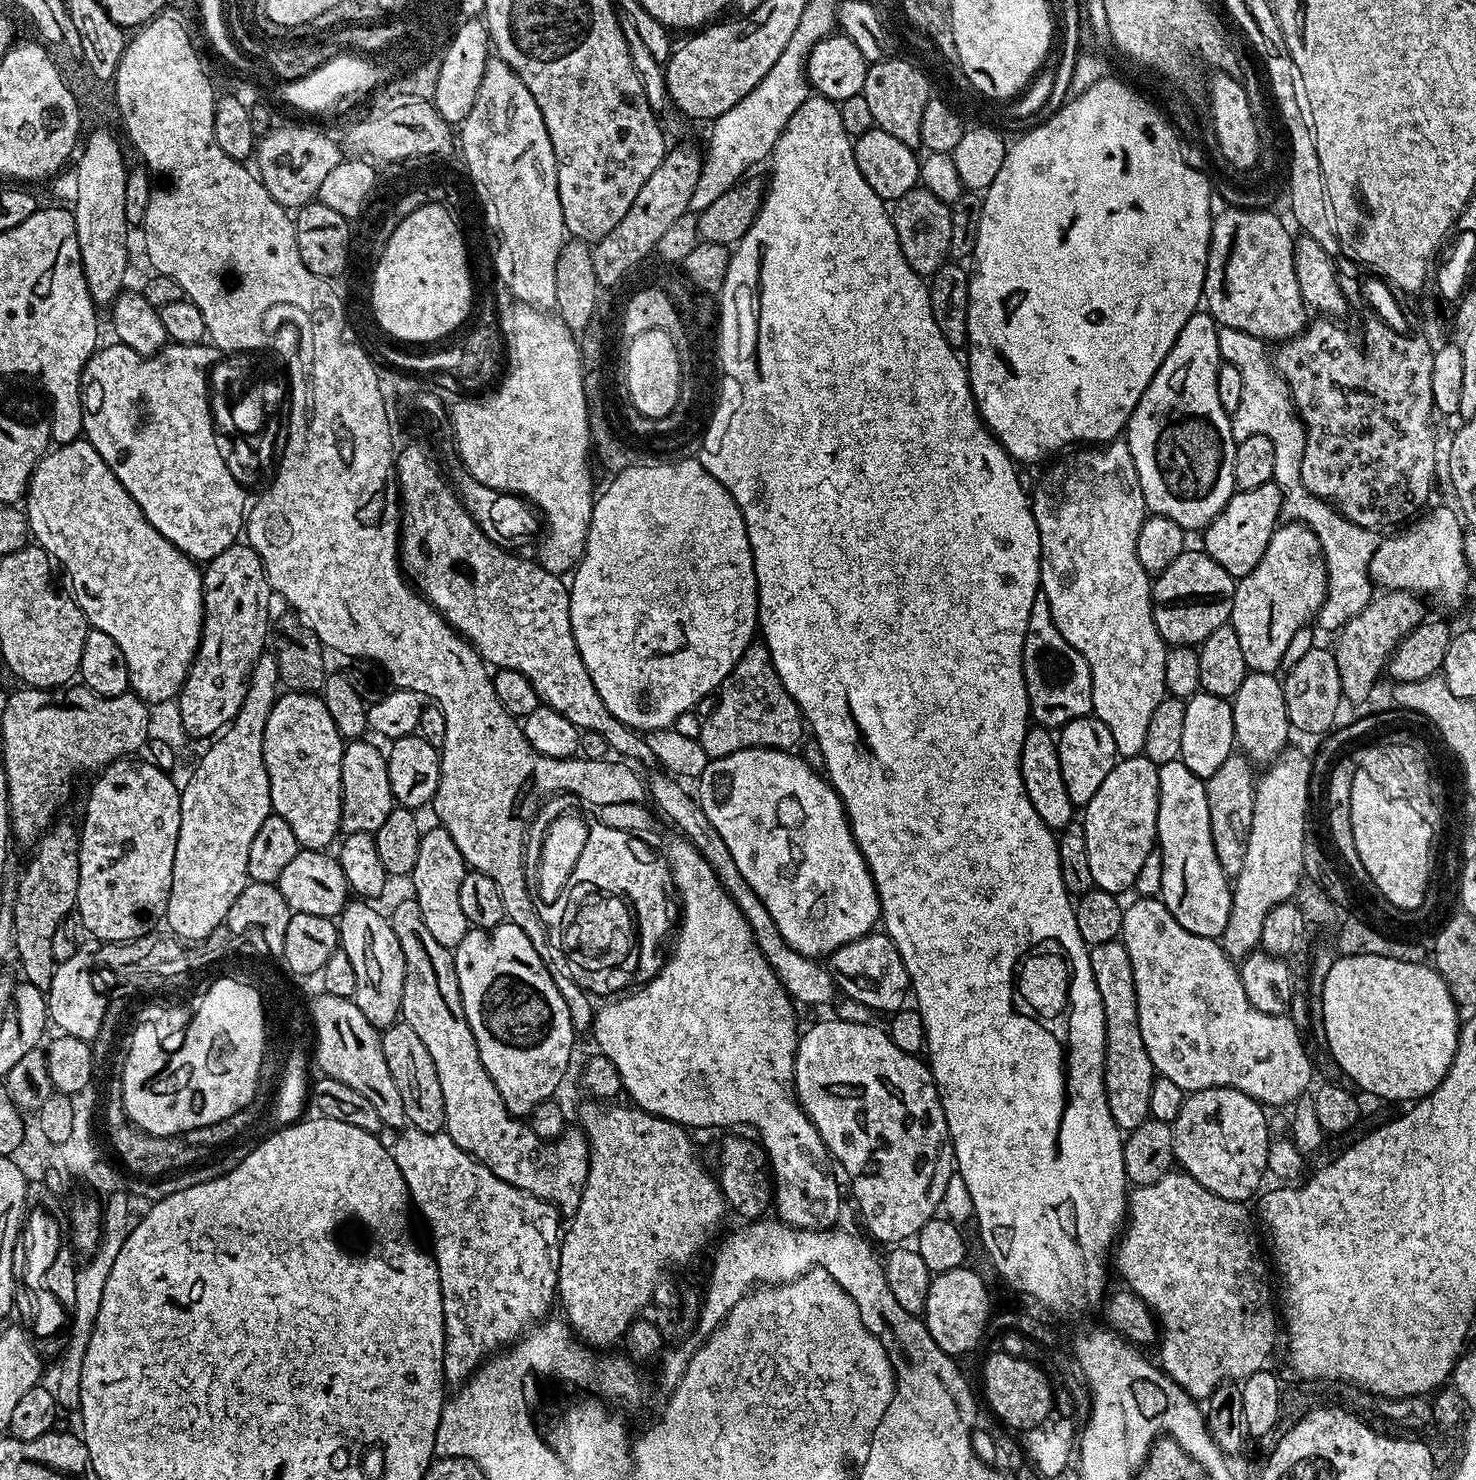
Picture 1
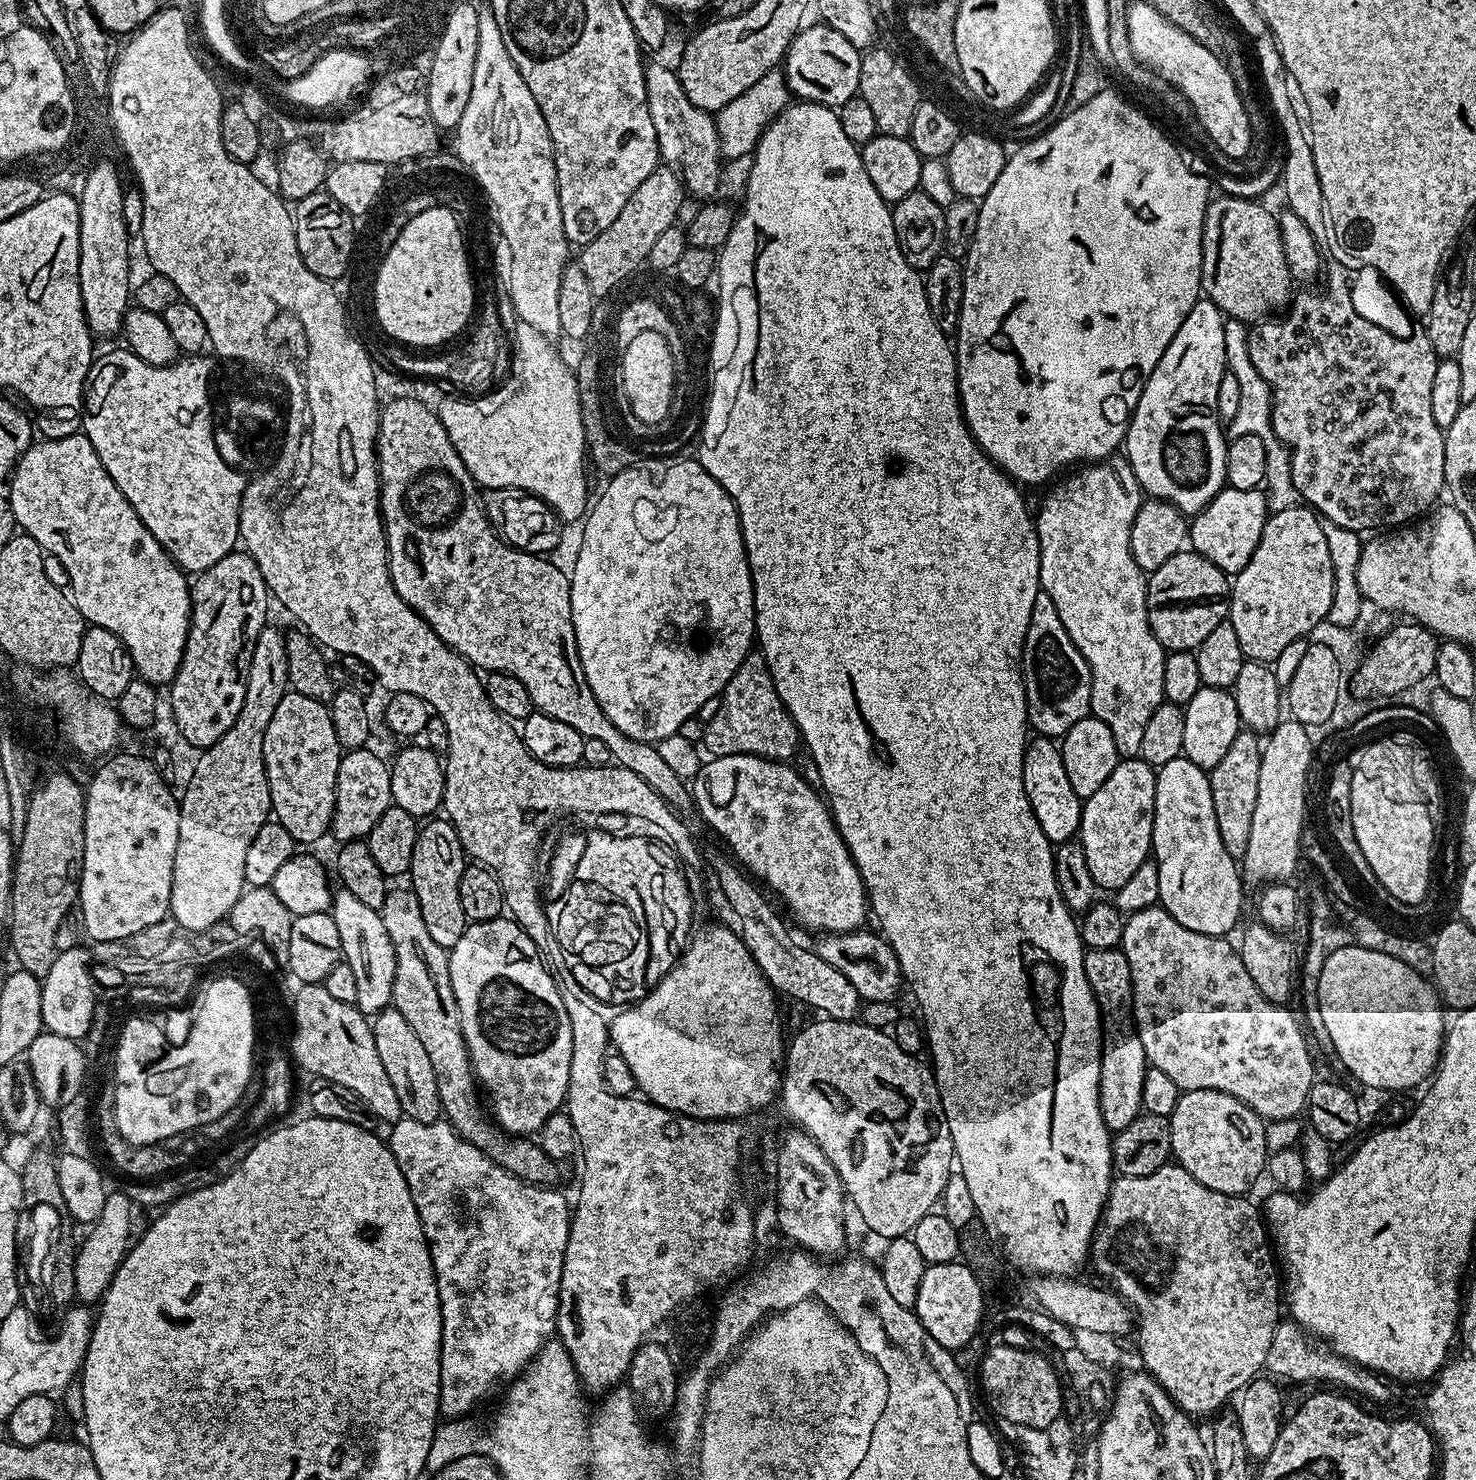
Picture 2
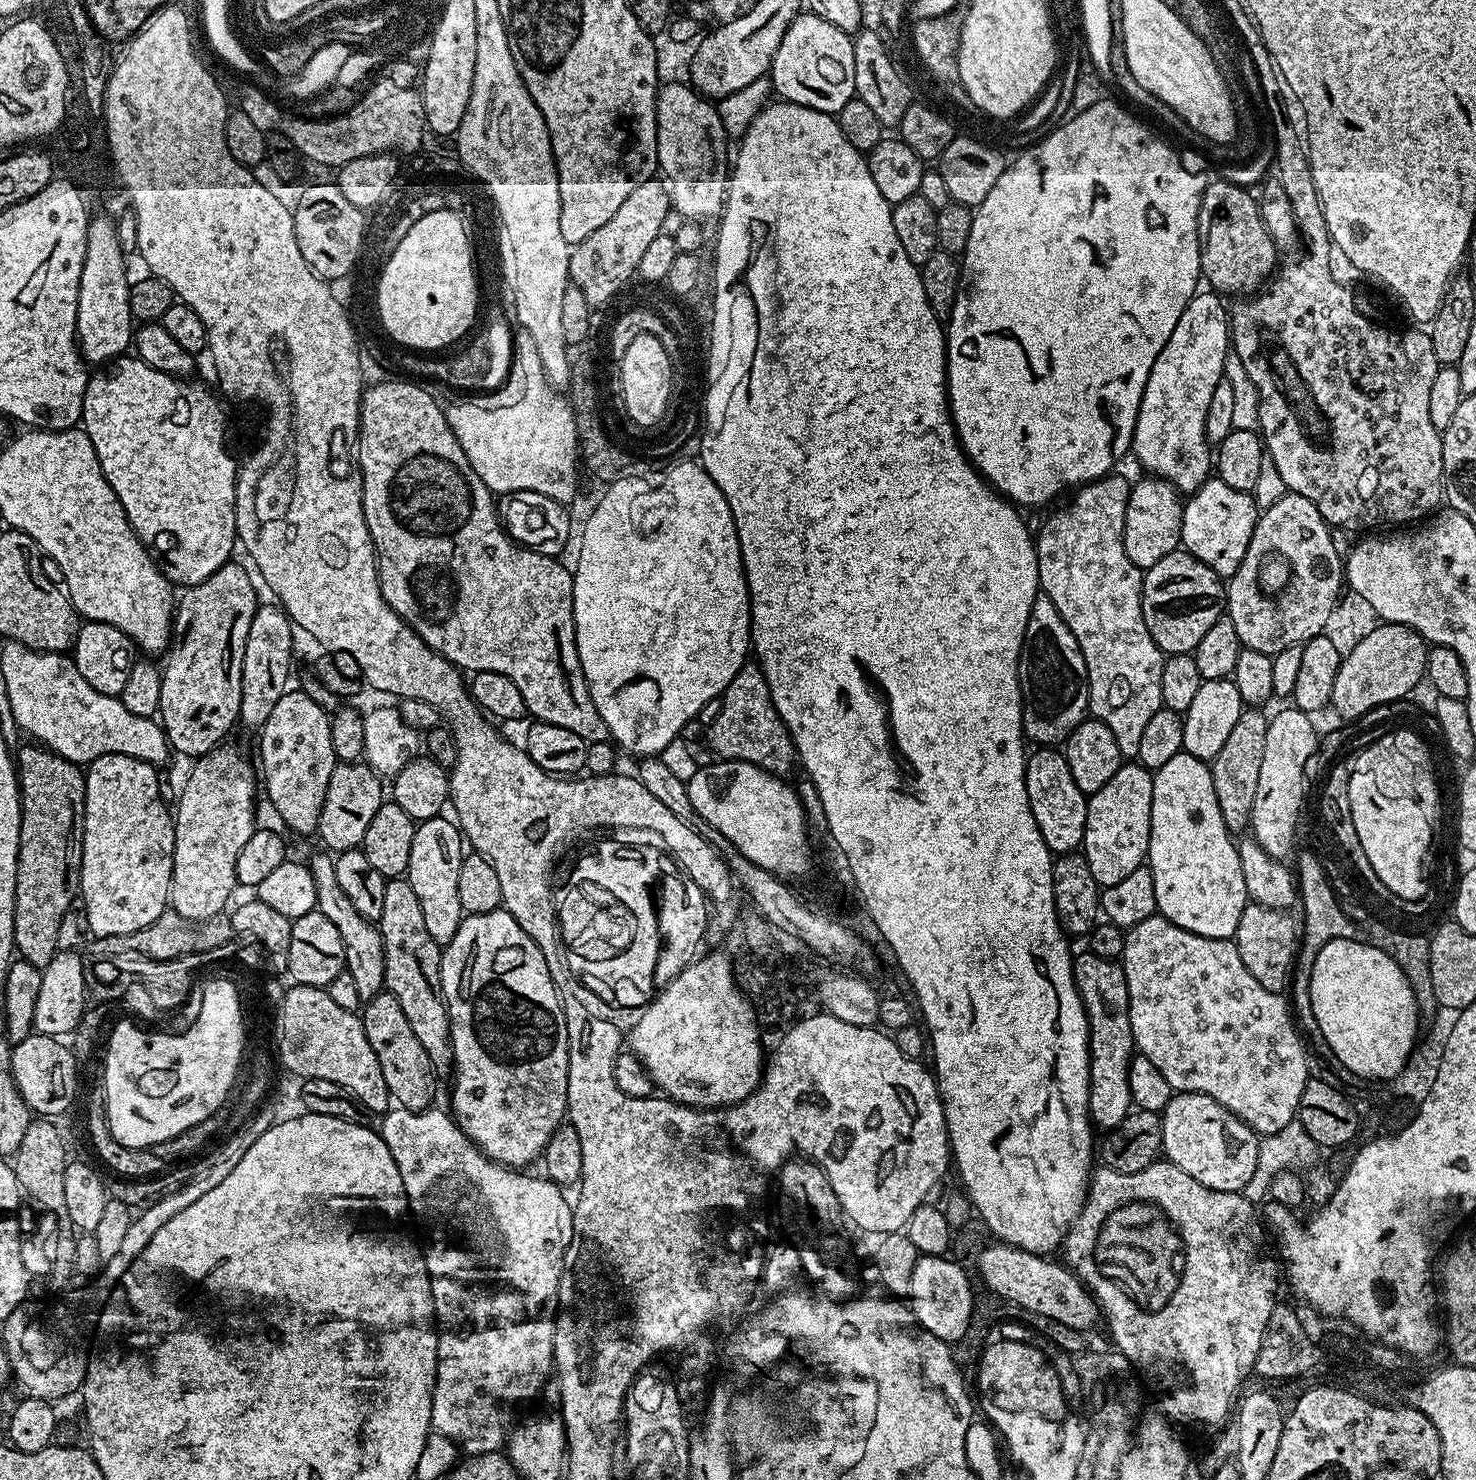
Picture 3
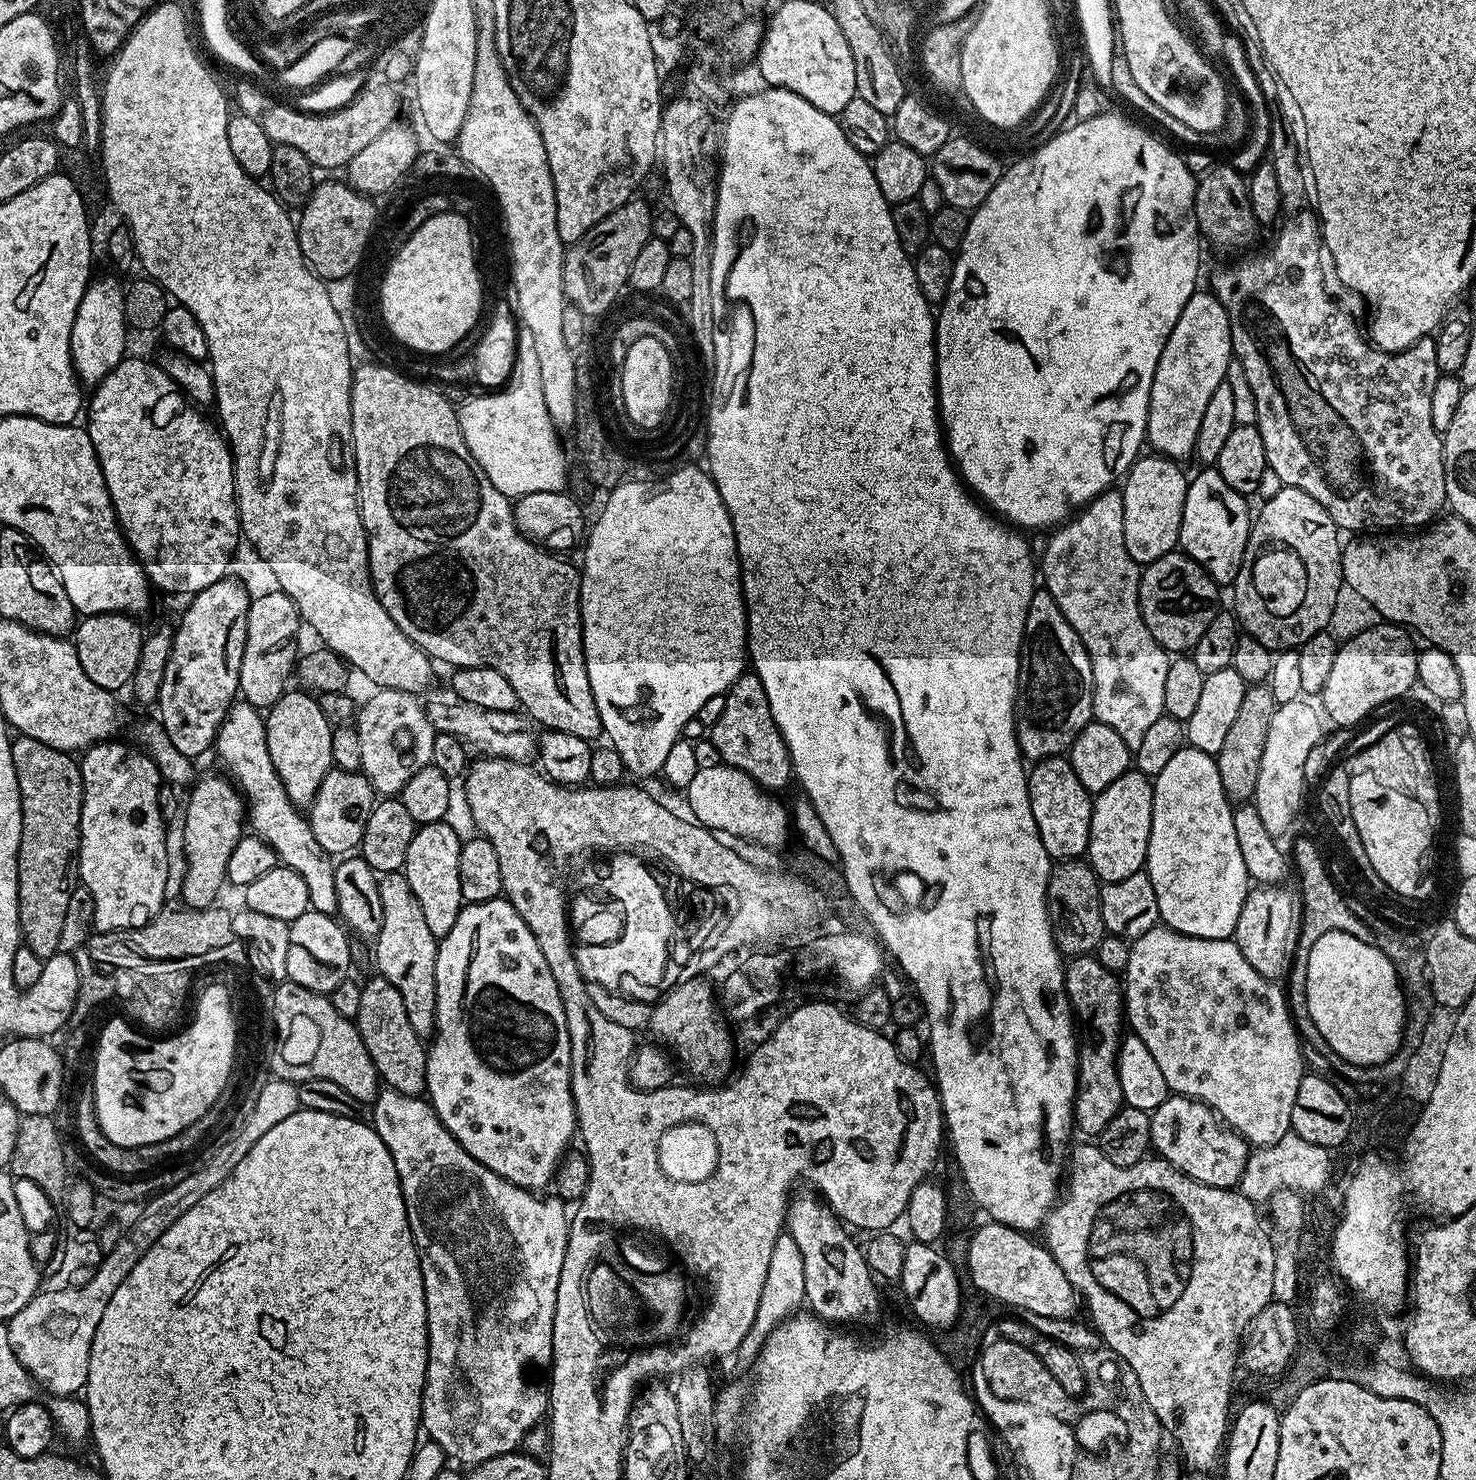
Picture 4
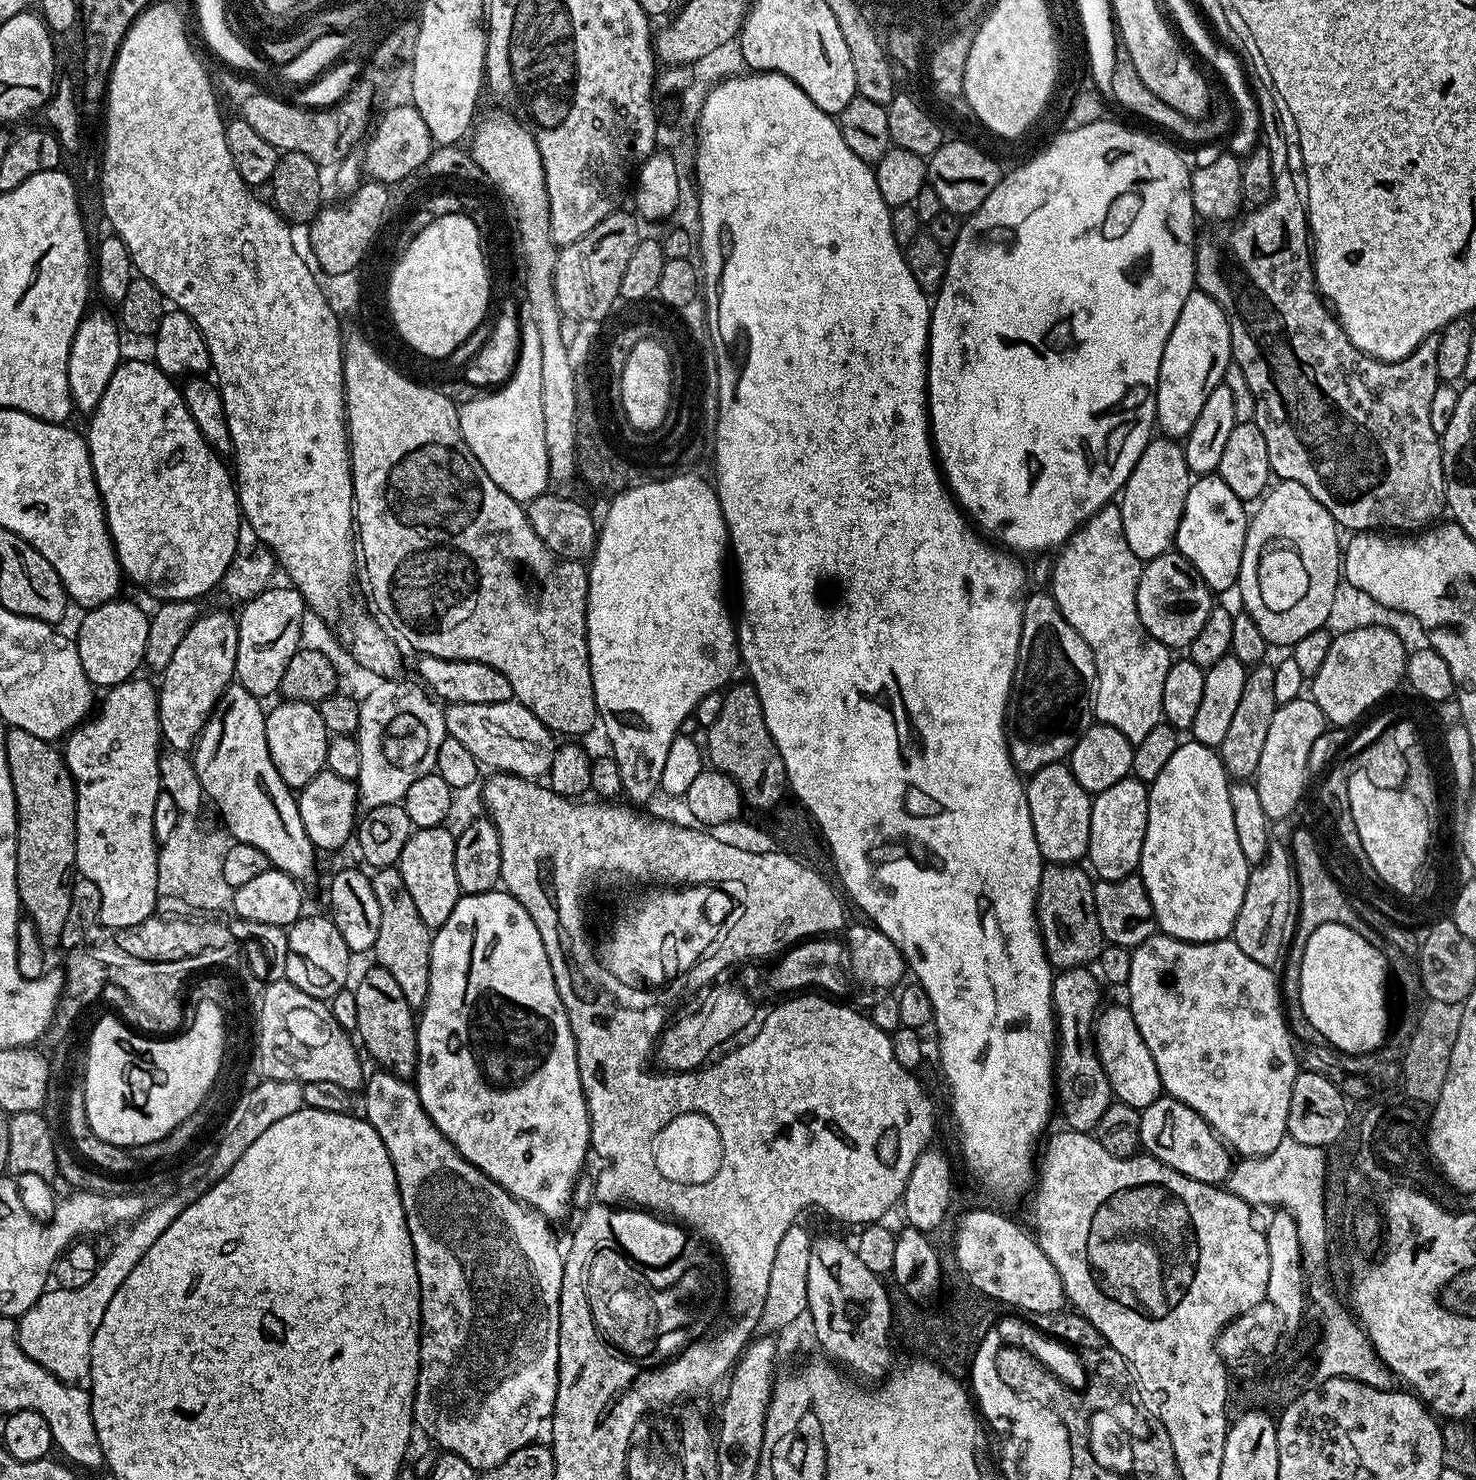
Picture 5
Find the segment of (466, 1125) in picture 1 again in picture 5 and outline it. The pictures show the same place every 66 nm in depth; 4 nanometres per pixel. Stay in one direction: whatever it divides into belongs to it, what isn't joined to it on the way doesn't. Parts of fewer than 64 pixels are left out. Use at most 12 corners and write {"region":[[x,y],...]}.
{"region":[[399,867],[371,873],[382,913],[375,963],[424,1006],[432,932]]}

